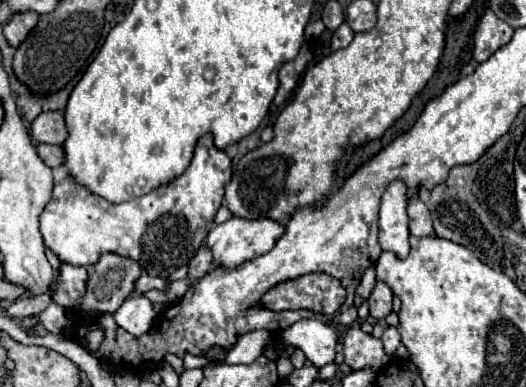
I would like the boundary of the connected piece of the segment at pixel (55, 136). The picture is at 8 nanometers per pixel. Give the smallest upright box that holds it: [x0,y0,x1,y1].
[31,111,69,145]

